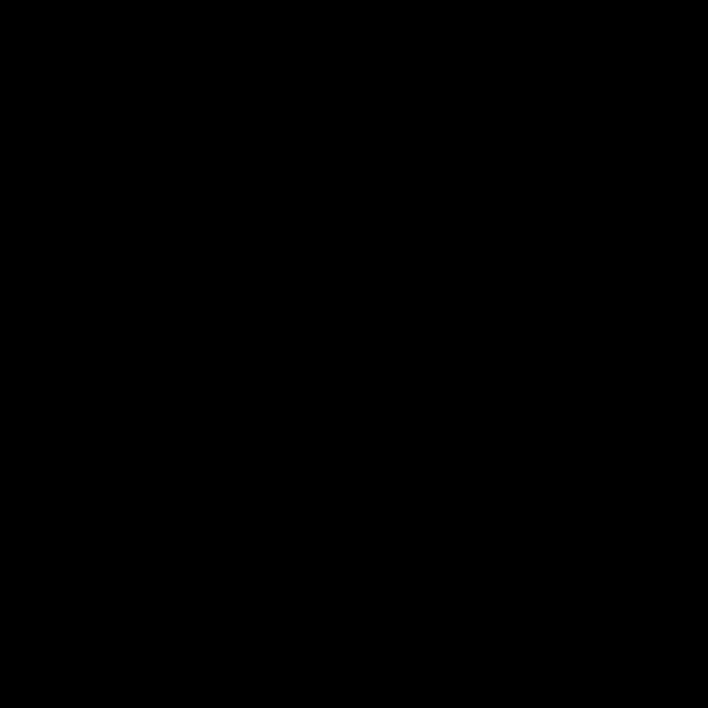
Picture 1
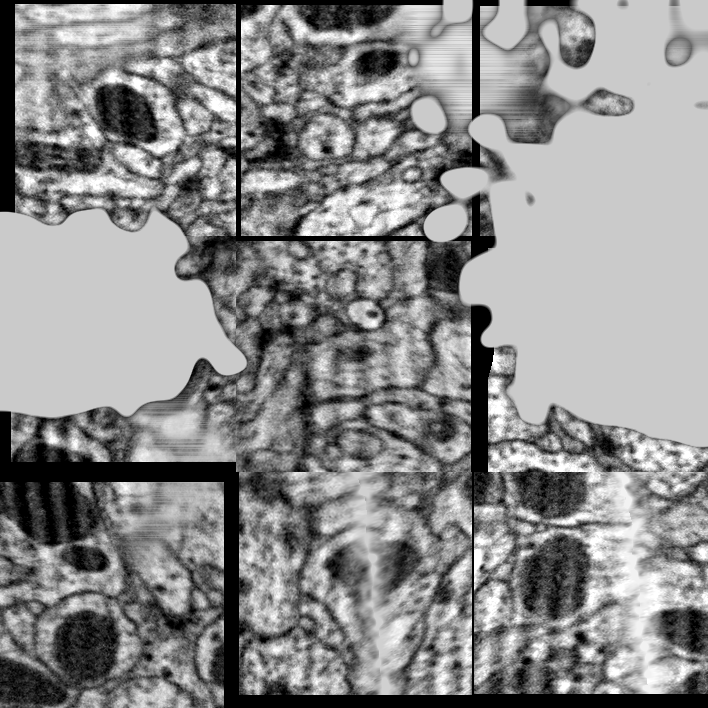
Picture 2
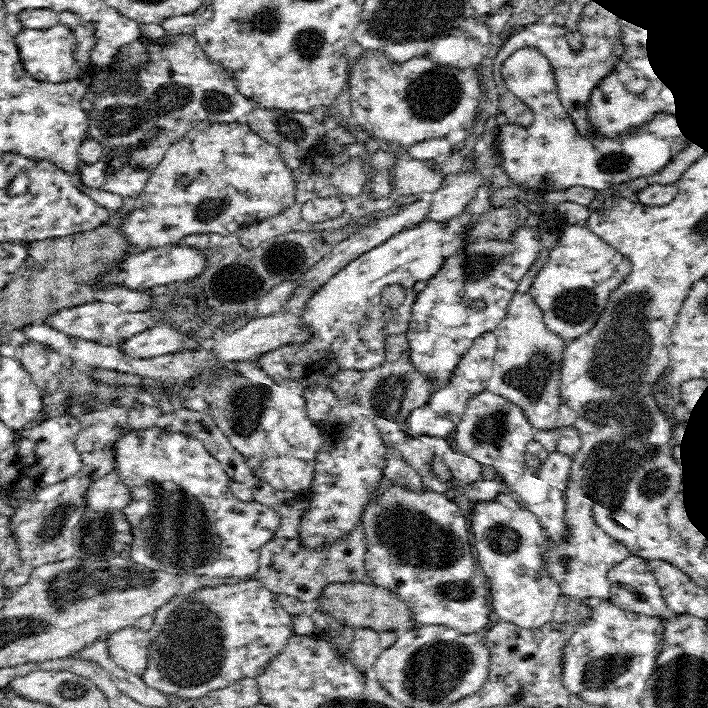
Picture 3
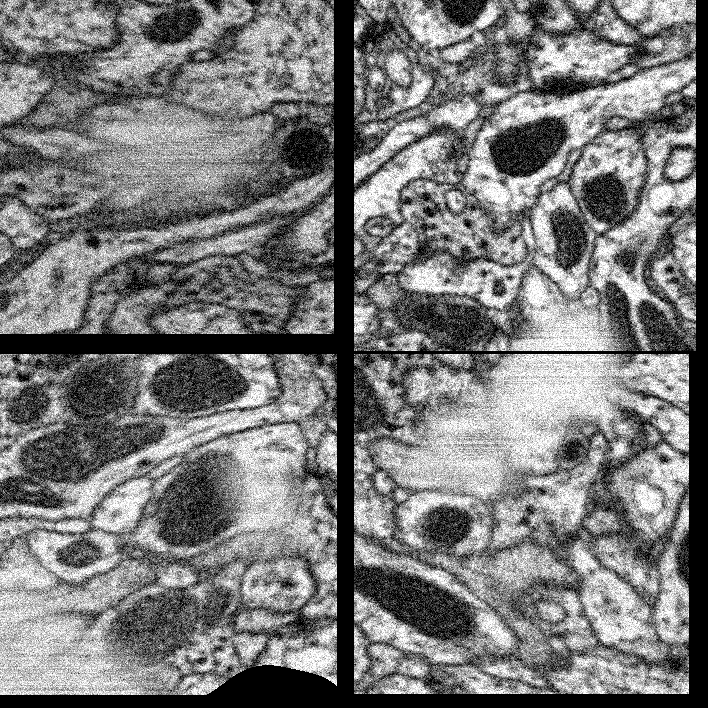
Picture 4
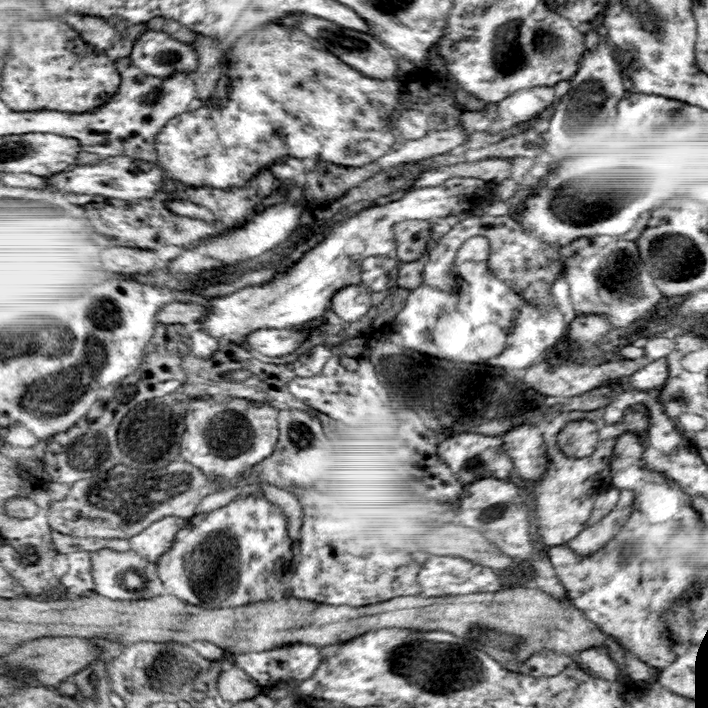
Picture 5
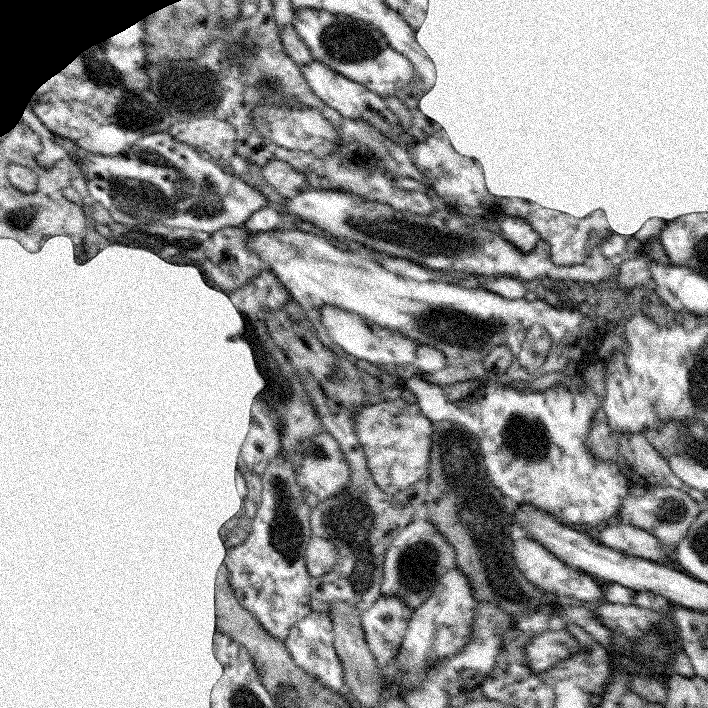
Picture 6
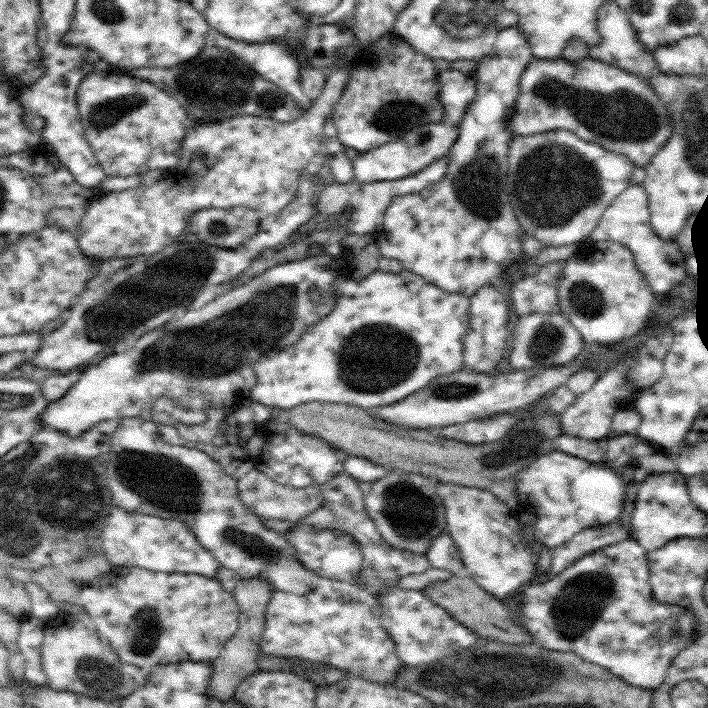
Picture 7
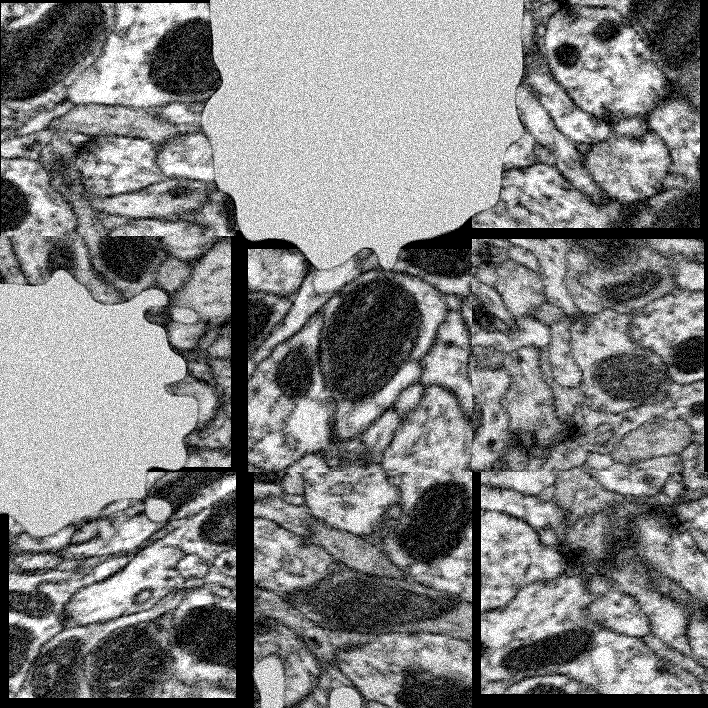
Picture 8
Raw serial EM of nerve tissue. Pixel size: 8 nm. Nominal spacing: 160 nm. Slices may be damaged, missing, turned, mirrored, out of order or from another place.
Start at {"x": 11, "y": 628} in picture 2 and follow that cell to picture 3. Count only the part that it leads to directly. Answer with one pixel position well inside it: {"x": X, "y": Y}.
{"x": 364, "y": 651}

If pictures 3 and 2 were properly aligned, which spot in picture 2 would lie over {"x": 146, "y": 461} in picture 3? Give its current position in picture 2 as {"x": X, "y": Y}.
{"x": 283, "y": 681}

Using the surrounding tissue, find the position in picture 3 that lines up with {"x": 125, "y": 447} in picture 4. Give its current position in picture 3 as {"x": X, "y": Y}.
{"x": 131, "y": 591}

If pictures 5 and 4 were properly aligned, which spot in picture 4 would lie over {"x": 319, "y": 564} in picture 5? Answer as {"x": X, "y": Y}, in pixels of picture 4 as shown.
{"x": 328, "y": 490}

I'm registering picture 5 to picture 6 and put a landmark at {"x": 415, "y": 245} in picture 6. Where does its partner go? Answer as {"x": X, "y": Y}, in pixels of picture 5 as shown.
{"x": 239, "y": 252}

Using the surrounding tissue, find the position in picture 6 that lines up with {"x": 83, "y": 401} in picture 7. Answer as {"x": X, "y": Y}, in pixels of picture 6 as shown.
{"x": 254, "y": 241}

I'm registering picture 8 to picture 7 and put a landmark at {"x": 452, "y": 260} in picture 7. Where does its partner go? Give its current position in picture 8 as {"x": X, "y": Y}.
{"x": 268, "y": 444}

